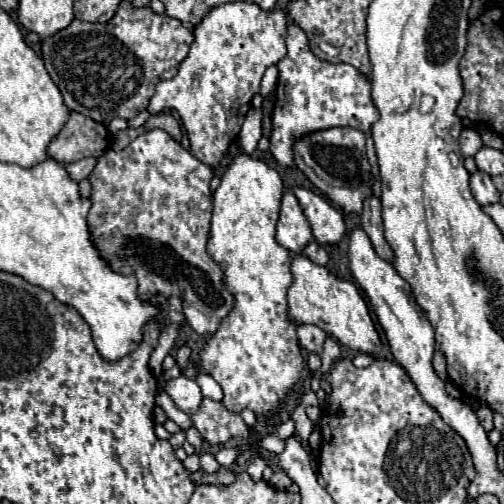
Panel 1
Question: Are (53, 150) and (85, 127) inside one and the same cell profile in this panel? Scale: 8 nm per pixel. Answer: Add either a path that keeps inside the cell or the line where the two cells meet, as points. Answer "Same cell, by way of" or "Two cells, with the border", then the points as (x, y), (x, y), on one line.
Same cell, by way of (66, 133)

